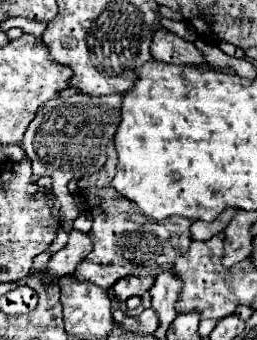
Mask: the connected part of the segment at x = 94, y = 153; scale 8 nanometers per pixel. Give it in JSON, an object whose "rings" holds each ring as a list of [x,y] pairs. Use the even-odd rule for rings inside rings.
{"rings":[[[74,94],[70,98],[56,96],[54,100],[48,100],[46,104],[42,104],[42,108],[38,108],[20,144],[32,162],[32,172],[52,178],[52,194],[60,204],[66,230],[80,214],[70,196],[68,182],[98,172],[98,168],[102,168],[102,164],[106,162],[106,144],[114,138],[120,124],[120,100],[122,94],[98,98],[86,94]]]}

